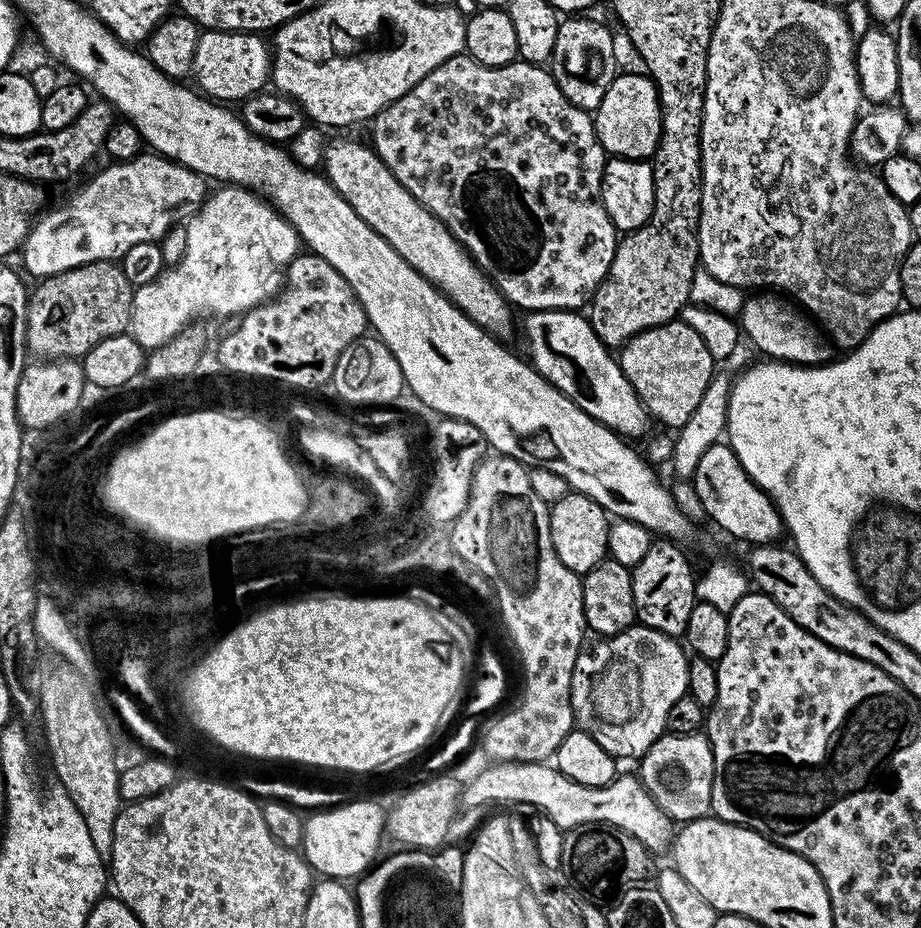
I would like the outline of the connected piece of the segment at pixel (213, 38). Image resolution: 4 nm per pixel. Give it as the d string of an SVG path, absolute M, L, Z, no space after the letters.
M201 31L191 70L191 75L196 76L195 87L216 102L243 102L257 92L265 91L272 74L274 56L269 41L267 44L264 40L267 39L255 32Z

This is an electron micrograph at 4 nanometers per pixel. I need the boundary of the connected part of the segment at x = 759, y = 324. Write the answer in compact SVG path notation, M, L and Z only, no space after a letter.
M768 294L749 295L738 315L743 335L748 335L749 342L758 351L765 352L768 355L765 357L773 361L801 366L815 366L833 359L834 348L829 337L815 323L810 322L807 315L799 311L791 312L782 301L764 295Z

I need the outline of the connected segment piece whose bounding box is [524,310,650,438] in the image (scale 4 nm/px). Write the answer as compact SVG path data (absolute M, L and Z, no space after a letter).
M532 310L529 311L529 316L524 320L524 340L528 343L527 359L530 361L536 373L542 378L549 380L553 386L562 394L566 394L566 398L570 398L577 406L586 414L590 414L590 418L594 418L599 424L605 424L612 432L616 433L621 438L632 438L628 436L644 436L649 435L648 424L650 425L650 417L645 404L638 398L638 394L634 390L634 386L630 386L630 382L626 378L626 374L620 369L619 359L610 351L607 344L600 341L600 335L592 329L591 319L587 315L579 316L579 311L576 310Z

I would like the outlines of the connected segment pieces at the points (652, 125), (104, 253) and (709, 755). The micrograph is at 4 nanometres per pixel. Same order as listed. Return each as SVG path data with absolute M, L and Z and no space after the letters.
M621 71L594 111L596 133L605 153L621 159L649 159L660 138L660 93L651 75Z
M141 154L134 157L133 160L126 160L123 162L109 163L109 168L104 168L97 174L93 180L88 180L68 201L65 202L61 208L52 208L40 221L33 223L28 230L28 236L25 237L22 245L22 253L24 252L24 268L23 271L35 278L43 278L46 276L57 276L71 268L77 268L83 264L96 264L99 260L107 260L109 262L119 261L131 247L137 246L139 243L157 243L163 241L164 236L168 233L176 223L176 215L179 214L180 208L188 207L188 210L195 210L204 203L206 199L206 191L204 192L204 184L206 185L205 177L198 176L191 172L188 168L182 167L181 164L176 163L175 160L167 160L166 157L159 154Z
M665 734L653 742L650 750L639 757L638 777L645 791L668 817L669 821L703 820L712 811L711 791L714 789L714 762L711 742L704 734L674 736Z

